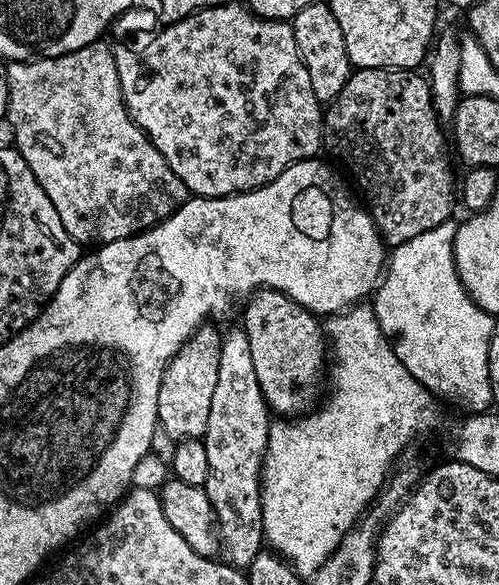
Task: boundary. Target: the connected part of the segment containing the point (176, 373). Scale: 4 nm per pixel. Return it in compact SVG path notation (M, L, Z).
M212 322L201 323L182 347L172 355L166 366L162 386L158 390L158 428L161 433L173 436L179 442L203 437L210 413L210 400L218 379L218 360L222 332Z

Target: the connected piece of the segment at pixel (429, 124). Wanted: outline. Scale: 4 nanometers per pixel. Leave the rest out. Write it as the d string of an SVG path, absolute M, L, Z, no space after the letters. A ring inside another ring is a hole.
M403 68L355 69L346 86L342 86L340 93L323 109L323 147L326 152L328 148L333 161L341 160L356 179L364 195L366 211L385 245L409 242L410 238L446 222L453 215L452 203L455 205L458 200L458 176L452 173L452 164L448 161L450 148L444 145L446 132L440 129L440 124L442 120L436 114L432 87L427 79L419 71Z

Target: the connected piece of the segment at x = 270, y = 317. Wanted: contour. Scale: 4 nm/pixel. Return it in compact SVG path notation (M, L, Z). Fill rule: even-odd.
M261 287L247 297L244 308L242 329L250 340L251 359L258 376L258 386L264 395L264 403L269 409L284 416L292 416L305 411L304 396L312 396L320 384L320 371L326 368L326 336L316 325L317 317L308 309L294 302L284 292Z

